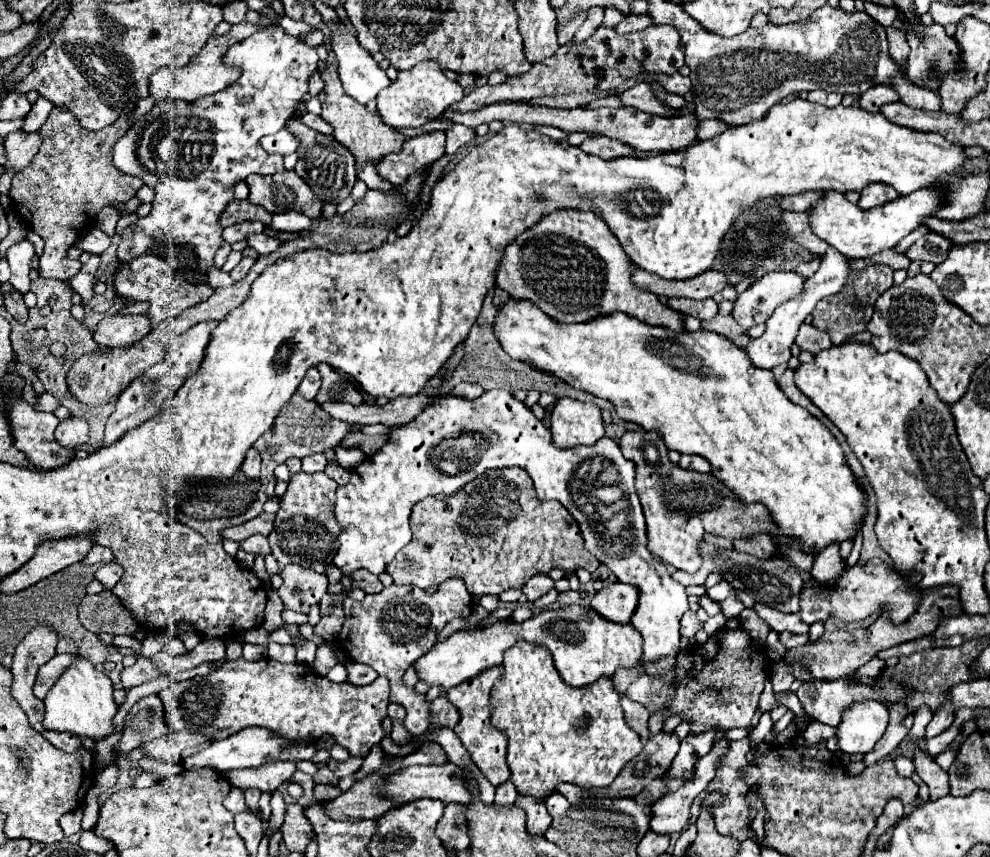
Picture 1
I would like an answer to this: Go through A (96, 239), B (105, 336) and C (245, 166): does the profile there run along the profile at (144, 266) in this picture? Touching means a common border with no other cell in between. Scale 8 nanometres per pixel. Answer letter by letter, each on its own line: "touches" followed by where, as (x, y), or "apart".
A: apart
B: touches (148, 321)
C: touches (133, 258)

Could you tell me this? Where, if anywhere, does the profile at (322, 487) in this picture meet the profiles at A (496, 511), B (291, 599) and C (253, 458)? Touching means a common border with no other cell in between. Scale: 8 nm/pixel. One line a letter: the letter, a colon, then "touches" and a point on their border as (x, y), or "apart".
A: apart
B: touches (305, 566)
C: apart

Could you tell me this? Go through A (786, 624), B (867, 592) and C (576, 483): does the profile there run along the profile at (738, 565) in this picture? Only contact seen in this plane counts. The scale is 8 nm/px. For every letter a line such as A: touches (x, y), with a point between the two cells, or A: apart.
A: touches (776, 608)
B: touches (799, 599)
C: touches (677, 580)

